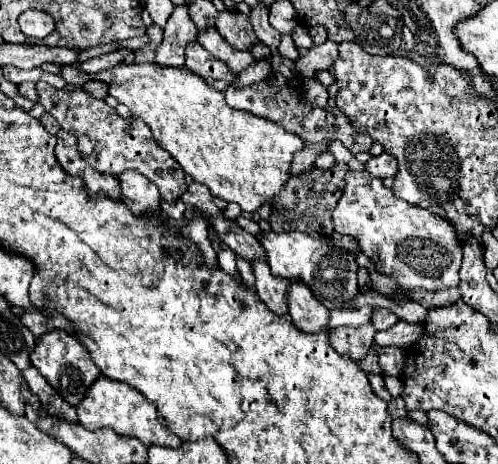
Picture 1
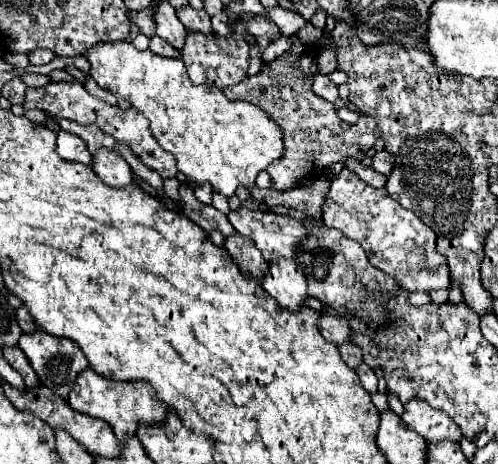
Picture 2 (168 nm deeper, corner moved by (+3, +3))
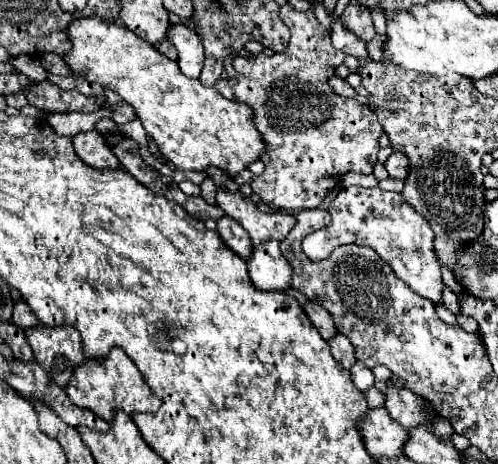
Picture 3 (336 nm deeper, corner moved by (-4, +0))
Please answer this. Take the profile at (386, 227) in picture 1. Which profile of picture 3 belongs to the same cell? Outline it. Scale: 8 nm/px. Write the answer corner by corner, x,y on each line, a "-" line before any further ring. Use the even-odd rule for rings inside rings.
347,187
337,193
333,203
329,205
329,213
333,221
325,229
319,229
303,239
303,253
309,259
327,259
335,247
345,243
365,245
375,249
381,259
393,269
393,273
415,293
431,299
433,303
443,301
445,283
441,265
433,249
435,235
429,223
403,201
401,193
381,191
379,187

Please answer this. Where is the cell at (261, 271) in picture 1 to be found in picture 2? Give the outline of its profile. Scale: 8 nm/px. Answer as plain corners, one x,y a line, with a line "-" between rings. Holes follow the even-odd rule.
234,232
224,238
224,248
240,264
244,274
252,274
252,276
260,278
260,272
264,272
266,260
260,256
260,250
248,238

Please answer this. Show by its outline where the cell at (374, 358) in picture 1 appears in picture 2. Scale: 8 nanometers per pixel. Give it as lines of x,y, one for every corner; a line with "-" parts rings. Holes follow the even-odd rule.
346,342
346,344
340,344
338,350
340,350
344,362
346,362
352,370
356,370
356,368
360,366
360,362
362,362
362,350
360,350
356,344

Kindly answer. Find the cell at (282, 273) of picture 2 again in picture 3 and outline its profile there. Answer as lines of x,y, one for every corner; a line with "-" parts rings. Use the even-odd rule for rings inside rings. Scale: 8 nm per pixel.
275,241
255,245
247,267
251,281
259,291
285,291
291,287
291,263

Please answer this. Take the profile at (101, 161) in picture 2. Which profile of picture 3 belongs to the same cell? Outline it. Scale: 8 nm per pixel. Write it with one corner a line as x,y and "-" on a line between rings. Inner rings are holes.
87,131
87,133
75,135
73,147
75,147
77,155
93,169
99,169
99,171
123,169
123,167
119,167
119,159
115,157
115,153
109,151
103,135
97,131

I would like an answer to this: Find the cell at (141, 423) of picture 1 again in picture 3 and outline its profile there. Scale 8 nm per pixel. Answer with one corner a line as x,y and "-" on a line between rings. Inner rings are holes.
113,349
109,357
103,361
87,359
83,367
77,367
67,385
67,395
77,407
91,409
97,417
105,419
109,425
115,419
115,411
125,411
131,417
135,413
157,411
163,403
161,397
157,397
151,391
151,387
147,387
147,381
137,371
135,363
125,355
123,349

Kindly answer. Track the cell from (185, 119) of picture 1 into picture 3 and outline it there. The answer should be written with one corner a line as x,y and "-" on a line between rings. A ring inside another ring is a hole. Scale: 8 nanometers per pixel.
85,17
71,23
67,35
73,49
65,55
65,61
73,73
83,75
85,71
89,81
121,95
135,109
149,137
159,145
159,151
181,171
207,173
209,167
217,167
229,177
235,177
267,151
253,123
251,107
225,99
215,87
203,87
199,79
183,75
177,61
161,55
121,23

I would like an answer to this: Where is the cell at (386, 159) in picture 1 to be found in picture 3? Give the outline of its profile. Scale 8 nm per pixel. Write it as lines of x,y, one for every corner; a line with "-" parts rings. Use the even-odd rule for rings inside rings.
391,153
391,157
387,159
385,167
389,171
389,177
393,179
405,179
407,177
407,157
401,153

